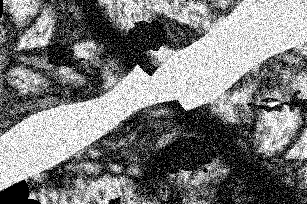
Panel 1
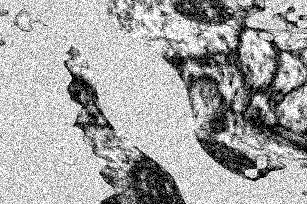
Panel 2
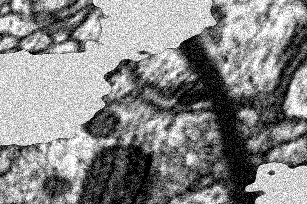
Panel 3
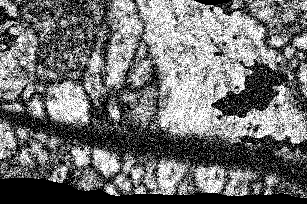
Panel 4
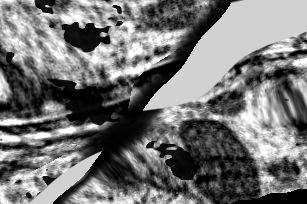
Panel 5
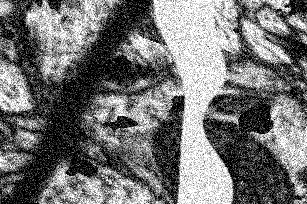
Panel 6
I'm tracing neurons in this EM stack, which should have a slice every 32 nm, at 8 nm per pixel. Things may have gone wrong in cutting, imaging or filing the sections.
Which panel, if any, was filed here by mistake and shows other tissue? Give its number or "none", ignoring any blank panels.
4

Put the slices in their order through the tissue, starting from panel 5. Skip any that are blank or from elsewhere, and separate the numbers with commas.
5, 3, 6, 1, 2

